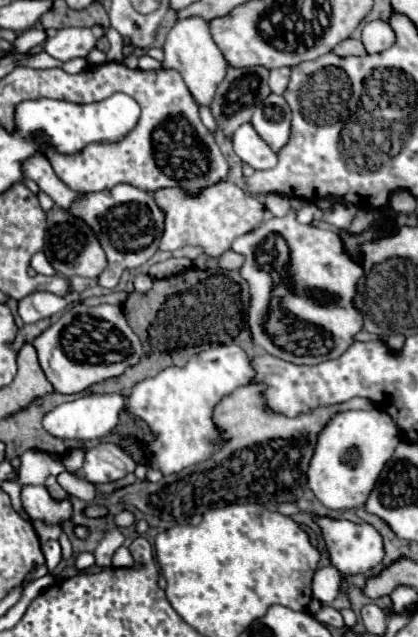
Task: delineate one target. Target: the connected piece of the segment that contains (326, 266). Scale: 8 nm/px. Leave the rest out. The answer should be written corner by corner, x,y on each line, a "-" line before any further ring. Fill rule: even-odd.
293,205
285,217
281,219
273,217
253,233
235,239
231,249
245,255
241,275
251,287
249,329
253,333
255,345
263,347
263,351
271,353
273,357
279,357
295,365
317,365
329,359
339,359
349,349
349,345
355,341
355,335
363,329
363,315
353,305
357,293
357,281
363,277
363,269
347,255
343,241
337,233
311,225
301,225
295,219
295,205
-
269,235
281,235
289,245
291,283
295,289
295,293
289,293
275,305
271,303
273,279
257,263
257,249
261,247
261,243
265,243
-
303,289
309,289
313,293
327,293
329,305
317,303
315,299
305,295
-
281,313
285,315
287,323
281,321

